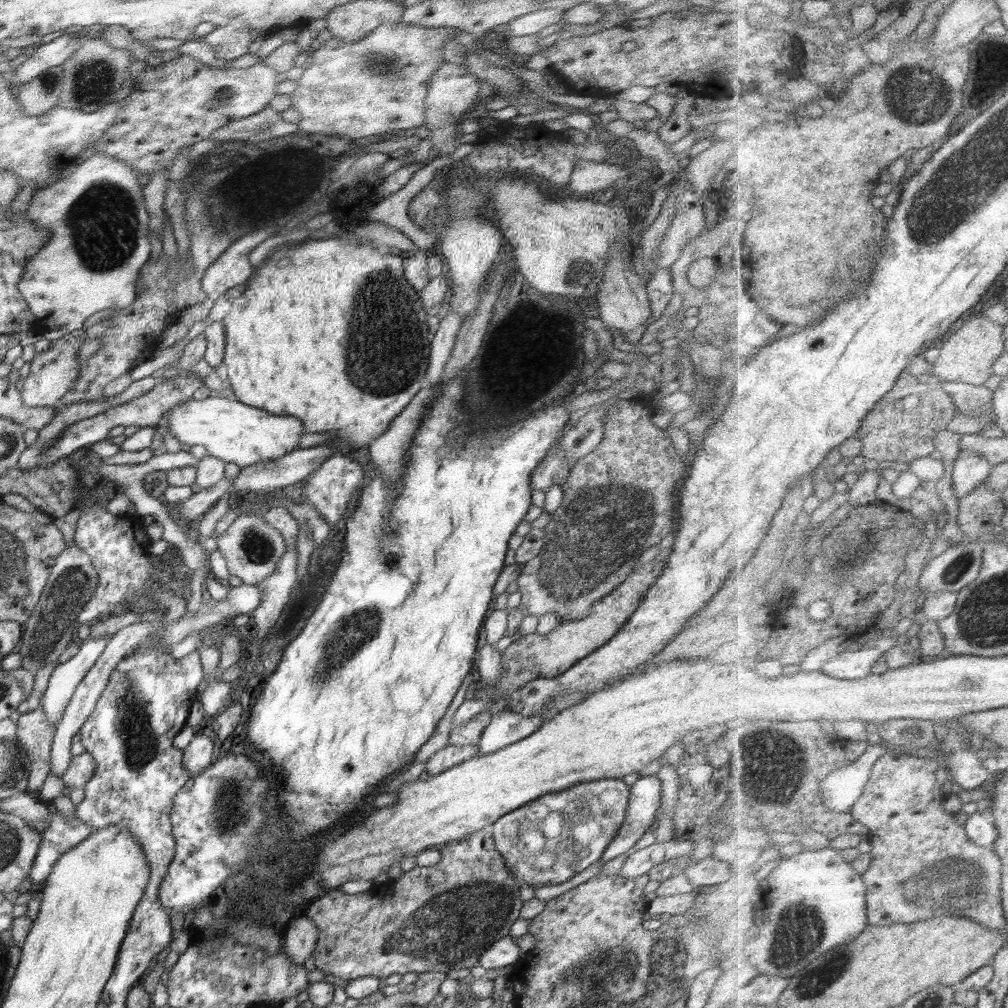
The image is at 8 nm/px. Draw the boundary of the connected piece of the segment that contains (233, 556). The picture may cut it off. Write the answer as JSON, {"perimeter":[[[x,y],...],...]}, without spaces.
{"perimeter":[[[242,510],[234,522],[220,535],[215,535],[218,550],[225,558],[228,570],[244,584],[256,585],[274,574],[285,551],[285,543],[278,529],[272,527],[259,514]]]}

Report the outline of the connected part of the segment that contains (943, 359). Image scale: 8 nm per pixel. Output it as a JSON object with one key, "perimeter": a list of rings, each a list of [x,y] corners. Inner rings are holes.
{"perimeter":[[[980,311],[970,314],[941,344],[941,355],[934,363],[934,372],[943,381],[986,385],[995,375],[992,366],[1007,352],[1005,333],[1006,326],[996,324],[986,313]]]}

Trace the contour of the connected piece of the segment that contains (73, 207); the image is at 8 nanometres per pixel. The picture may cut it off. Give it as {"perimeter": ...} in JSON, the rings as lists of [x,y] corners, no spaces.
{"perimeter":[[[95,155],[74,164],[71,172],[45,189],[37,191],[27,212],[27,220],[39,228],[45,228],[51,236],[34,256],[18,284],[32,314],[42,324],[42,338],[54,342],[82,329],[84,321],[95,312],[105,308],[130,307],[136,299],[136,282],[139,269],[150,260],[151,244],[148,239],[149,213],[145,210],[142,185],[135,170],[125,161],[102,155]]]}

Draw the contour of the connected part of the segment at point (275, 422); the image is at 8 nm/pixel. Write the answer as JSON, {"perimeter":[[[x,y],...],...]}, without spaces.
{"perimeter":[[[222,396],[208,397],[204,400],[190,398],[182,405],[176,405],[167,411],[166,430],[180,444],[204,446],[208,455],[223,460],[225,463],[237,464],[240,468],[254,465],[270,459],[278,459],[284,453],[298,447],[304,432],[302,420],[294,416],[276,416],[266,410],[254,408],[238,402],[236,398]]]}

